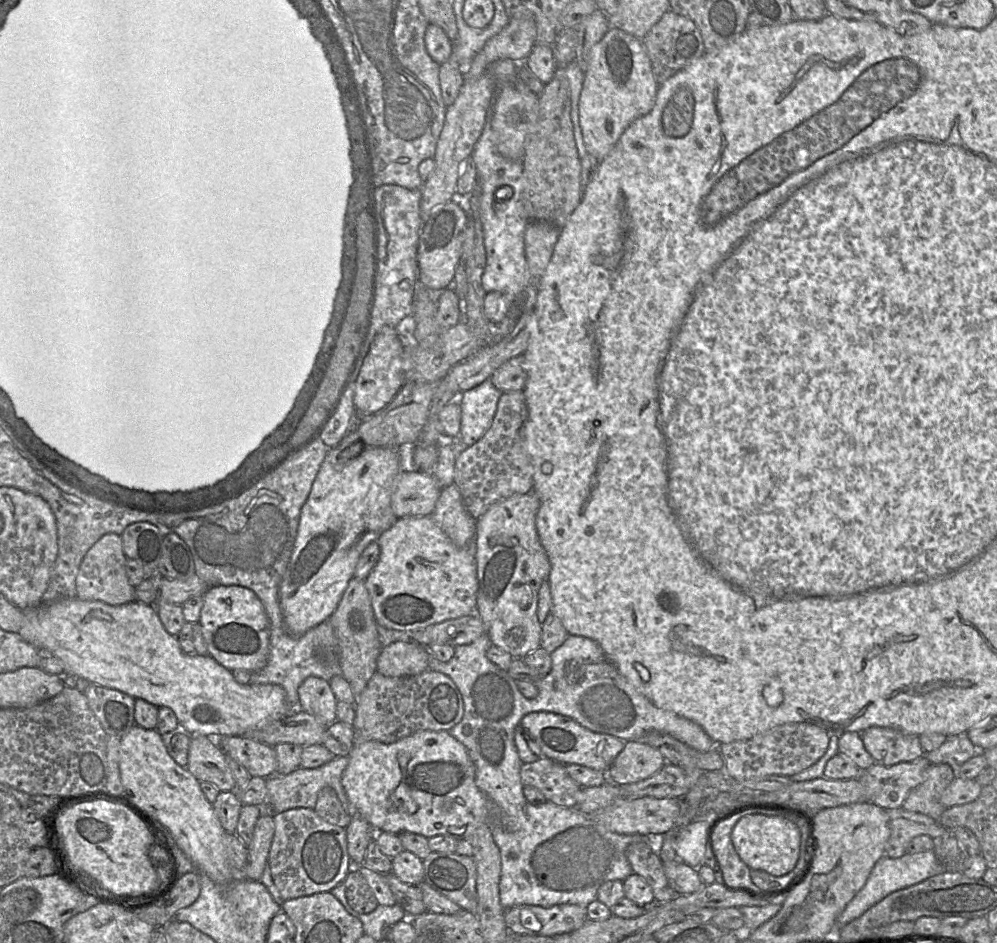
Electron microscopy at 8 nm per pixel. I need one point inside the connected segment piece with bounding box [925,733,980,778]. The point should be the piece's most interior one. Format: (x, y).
(957, 749)

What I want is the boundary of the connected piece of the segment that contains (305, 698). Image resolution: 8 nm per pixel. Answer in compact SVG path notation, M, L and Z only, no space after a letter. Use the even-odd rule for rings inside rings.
M317 676L307 677L298 689L301 710L330 725L337 721L337 698L329 682Z

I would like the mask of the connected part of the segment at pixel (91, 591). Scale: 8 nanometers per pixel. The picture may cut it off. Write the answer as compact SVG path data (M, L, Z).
M121 535L102 536L84 556L76 577L76 597L83 601L101 601L117 606L135 601L135 587L128 580Z

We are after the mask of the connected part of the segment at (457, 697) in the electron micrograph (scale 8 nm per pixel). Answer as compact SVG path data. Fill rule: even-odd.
M427 670L419 675L405 677L388 677L376 672L362 693L358 695L355 710L356 717L353 723L355 743L379 741L391 744L418 731L450 730L463 718L464 701L455 682L446 674L438 671Z

